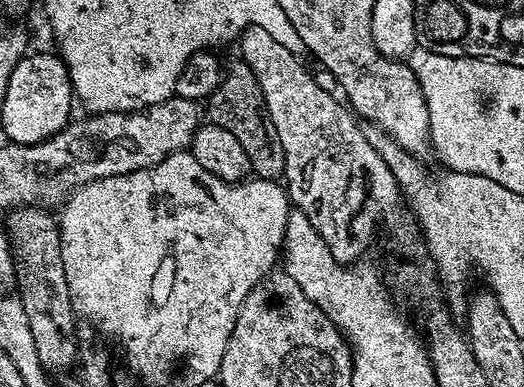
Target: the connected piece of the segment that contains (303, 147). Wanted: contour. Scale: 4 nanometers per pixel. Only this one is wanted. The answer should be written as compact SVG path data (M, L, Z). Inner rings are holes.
M258 25L247 26L241 32L239 44L240 60L245 61L255 75L265 100L267 115L283 147L283 185L292 208L309 221L328 253L335 253L341 261L357 257L368 245L376 222L384 219L394 224L403 219L401 210L407 206L407 201L403 196L402 186L393 182L393 173L389 170L388 163L381 158L380 151L365 138L358 118L340 100L337 102L338 98L334 94L325 93L318 87L316 80L311 75L309 77L304 67L297 62L298 54L287 51L287 47L279 43L279 39L267 35L267 31L263 31L263 27Z

